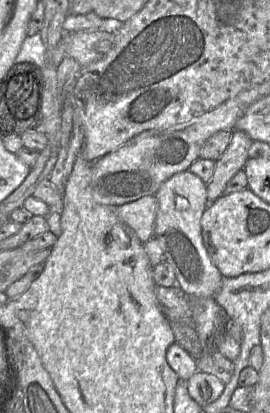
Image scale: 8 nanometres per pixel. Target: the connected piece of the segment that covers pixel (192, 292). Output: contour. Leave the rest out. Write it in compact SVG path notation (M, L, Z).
M187 169L166 180L154 196L158 201L154 237L161 241L166 261L174 269L176 286L190 296L214 297L221 287L223 275L203 244L201 218L207 208L207 185Z

